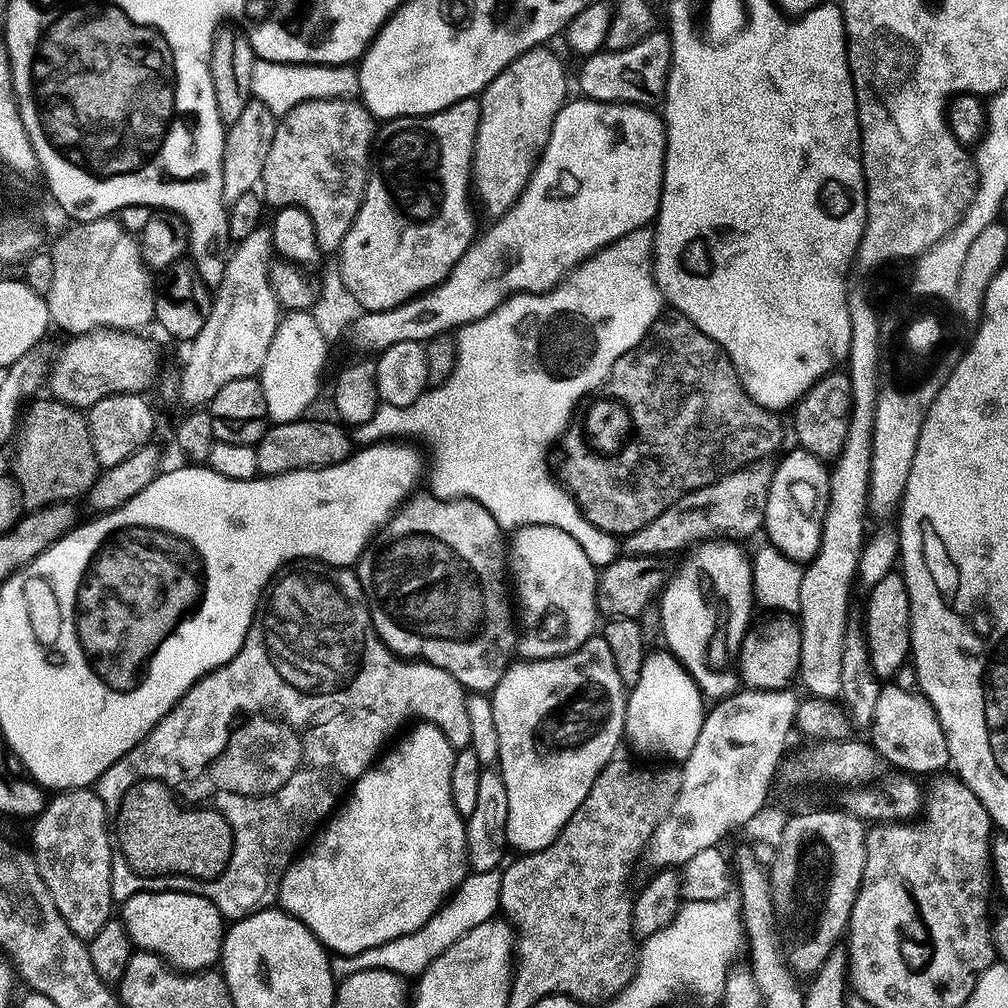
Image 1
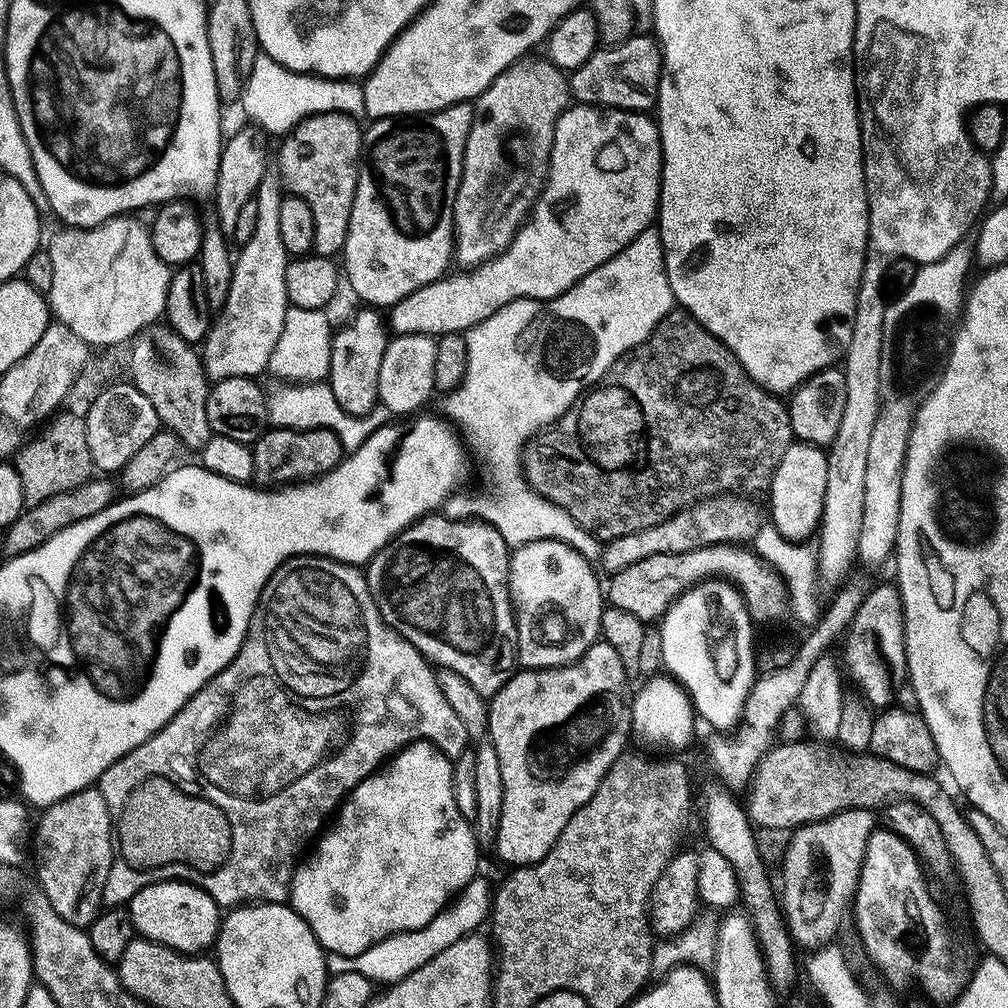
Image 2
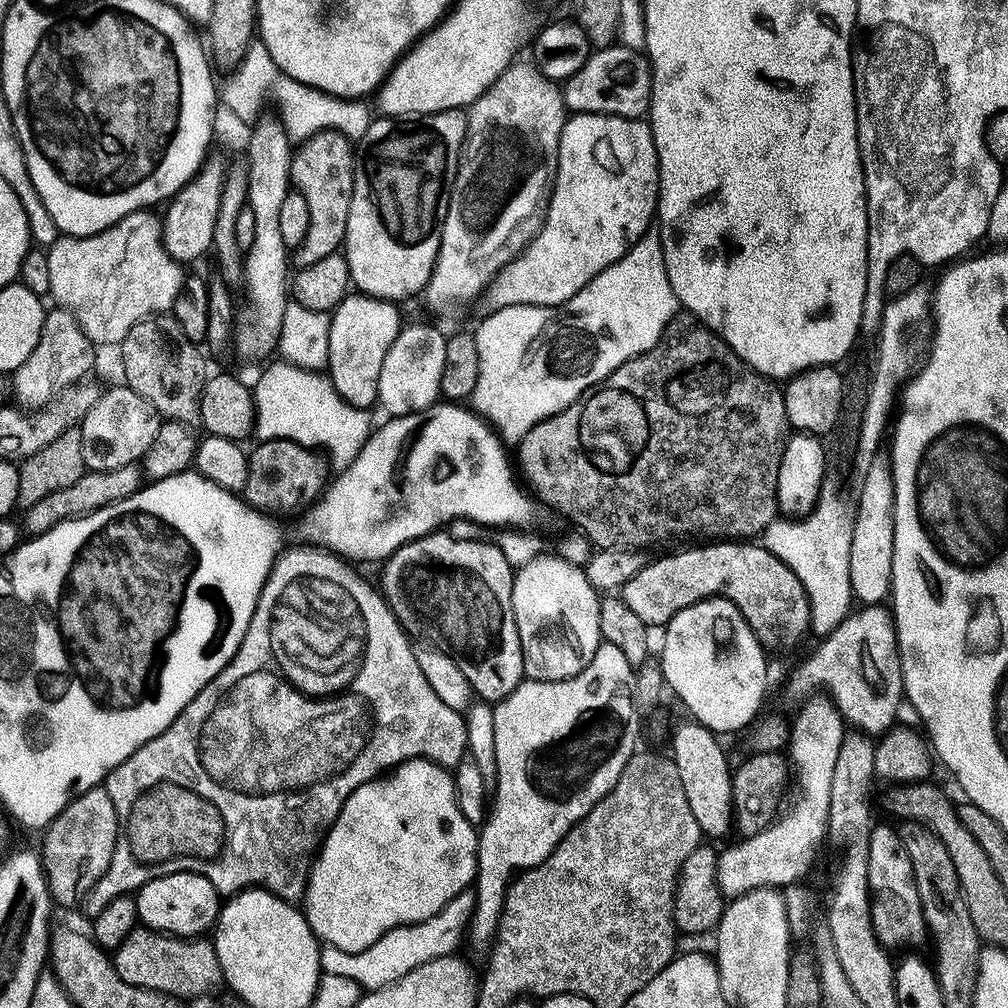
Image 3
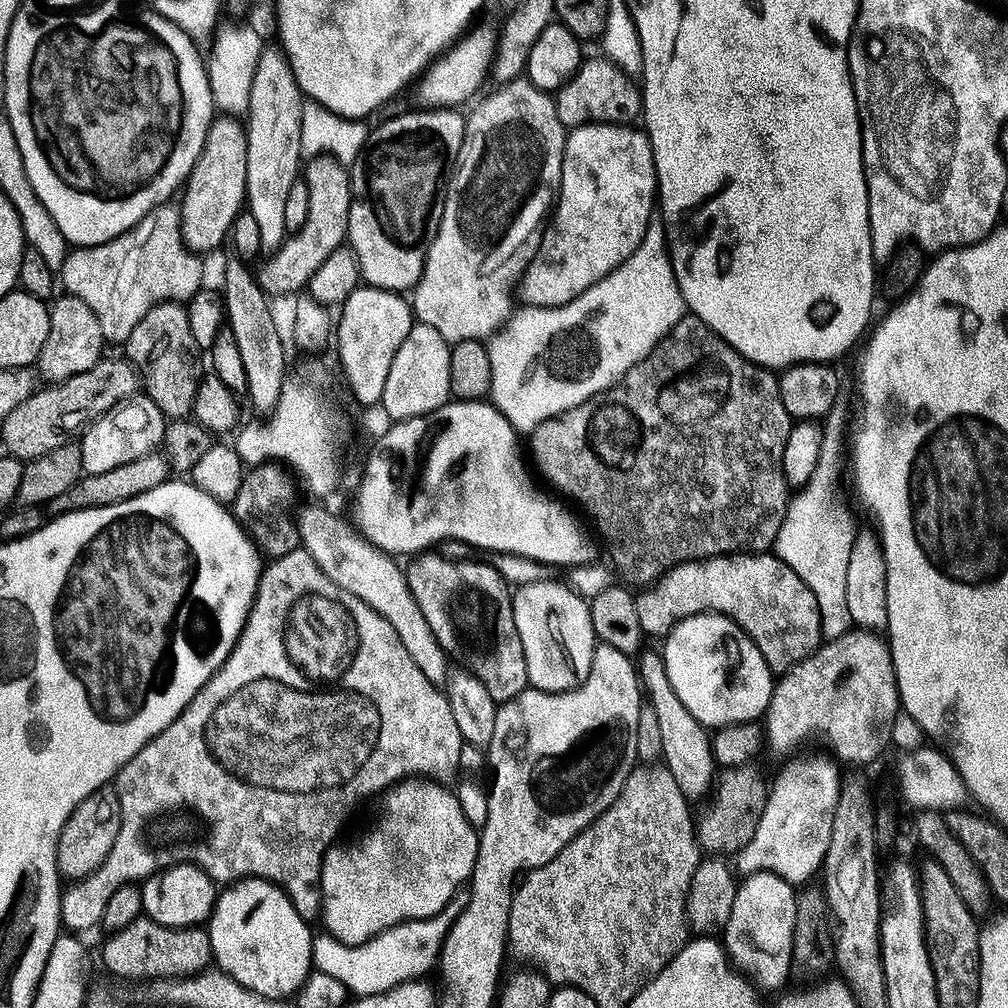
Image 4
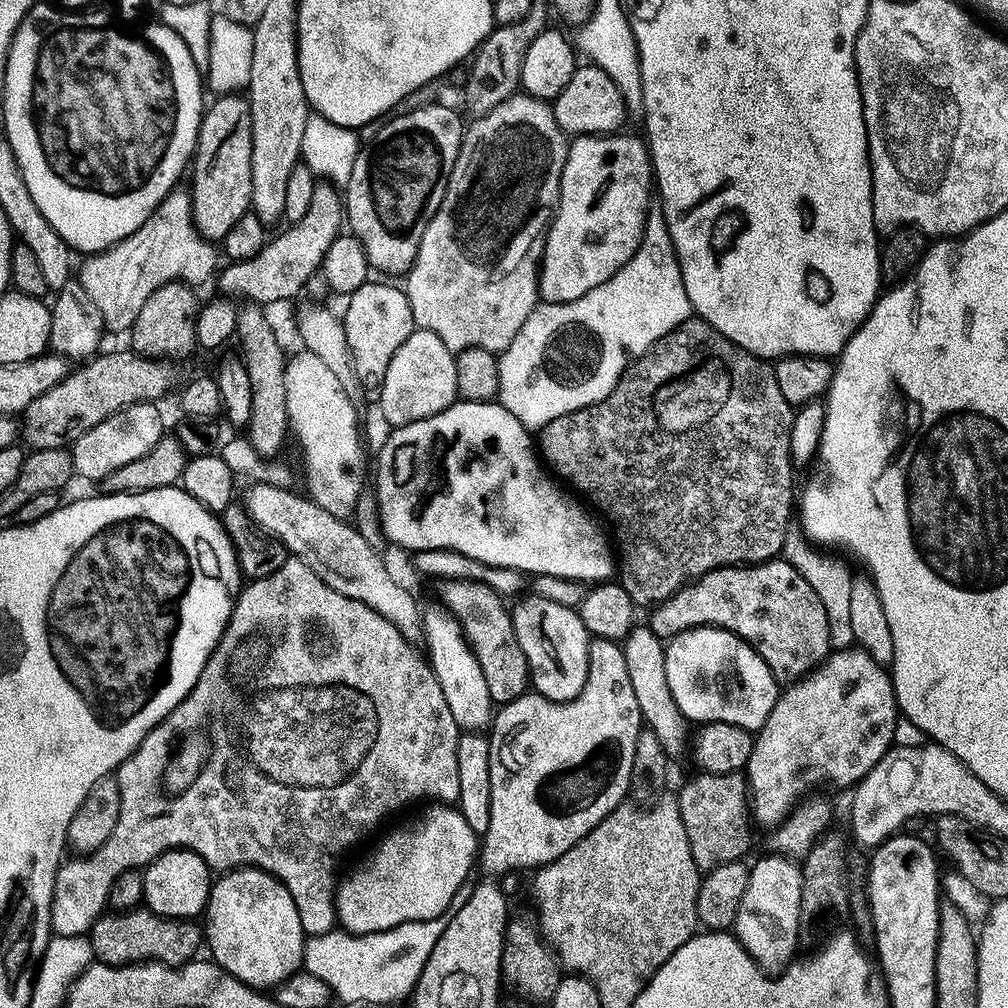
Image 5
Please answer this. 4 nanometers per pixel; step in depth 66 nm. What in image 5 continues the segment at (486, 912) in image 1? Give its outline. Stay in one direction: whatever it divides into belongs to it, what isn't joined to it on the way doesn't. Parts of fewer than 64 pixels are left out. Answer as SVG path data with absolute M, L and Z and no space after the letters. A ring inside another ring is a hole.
M448 916L432 920L411 920L381 932L354 936L343 930L333 930L321 936L310 936L304 942L303 971L326 982L333 997L348 1004L392 1004L395 1000L411 997L426 958L434 950L434 942L442 938Z

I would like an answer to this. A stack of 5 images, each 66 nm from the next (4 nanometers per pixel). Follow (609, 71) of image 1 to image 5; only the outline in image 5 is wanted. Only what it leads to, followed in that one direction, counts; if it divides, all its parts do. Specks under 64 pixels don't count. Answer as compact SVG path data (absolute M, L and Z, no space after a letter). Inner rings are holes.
M591 62L581 63L566 82L562 94L558 94L555 100L551 101L552 113L558 122L558 126L569 137L578 136L606 136L621 131L624 119L630 116L628 107L624 104L622 90L614 86L610 74L606 70L597 68Z

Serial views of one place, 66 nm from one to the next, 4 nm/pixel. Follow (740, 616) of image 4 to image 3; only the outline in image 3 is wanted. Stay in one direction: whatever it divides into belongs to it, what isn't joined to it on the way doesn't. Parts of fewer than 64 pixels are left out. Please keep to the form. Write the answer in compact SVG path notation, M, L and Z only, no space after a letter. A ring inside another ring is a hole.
M721 539L719 542L704 542L701 548L688 548L685 552L660 556L649 564L647 561L635 574L625 579L622 595L626 606L630 606L630 610L634 610L634 614L638 614L638 618L642 618L642 622L649 626L667 625L674 614L678 614L678 610L686 610L686 606L712 596L724 596L738 606L742 618L746 618L750 630L765 650L792 648L810 632L810 602L798 574L794 574L786 562L779 560L760 542Z

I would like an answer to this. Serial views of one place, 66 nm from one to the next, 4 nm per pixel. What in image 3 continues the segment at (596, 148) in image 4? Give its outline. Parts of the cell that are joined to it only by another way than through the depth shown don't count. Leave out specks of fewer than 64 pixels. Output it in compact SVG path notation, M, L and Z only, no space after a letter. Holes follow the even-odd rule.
M578 112L564 121L558 142L558 166L546 200L548 213L540 233L521 250L482 292L489 313L506 306L542 306L559 308L574 298L606 266L618 262L636 245L636 239L653 227L660 199L660 163L647 119L631 120L610 114Z

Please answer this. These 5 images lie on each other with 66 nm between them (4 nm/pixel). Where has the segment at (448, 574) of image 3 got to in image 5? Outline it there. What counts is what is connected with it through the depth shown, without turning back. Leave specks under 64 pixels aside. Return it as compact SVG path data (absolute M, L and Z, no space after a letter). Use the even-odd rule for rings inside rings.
M445 579L443 584L440 592L443 607L460 623L474 658L478 658L478 666L482 666L482 674L486 674L493 705L509 704L514 698L525 695L530 688L528 663L522 646L518 646L518 634L512 625L509 605L504 605L507 604L505 597L481 581Z

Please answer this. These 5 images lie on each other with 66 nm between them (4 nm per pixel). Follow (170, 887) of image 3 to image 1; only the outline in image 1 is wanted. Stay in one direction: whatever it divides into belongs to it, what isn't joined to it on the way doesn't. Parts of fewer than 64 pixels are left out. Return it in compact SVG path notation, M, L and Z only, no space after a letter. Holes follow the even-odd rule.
M139 892L123 901L122 919L133 945L137 949L158 954L182 972L203 972L211 969L220 959L226 931L225 917L206 898L193 892Z

